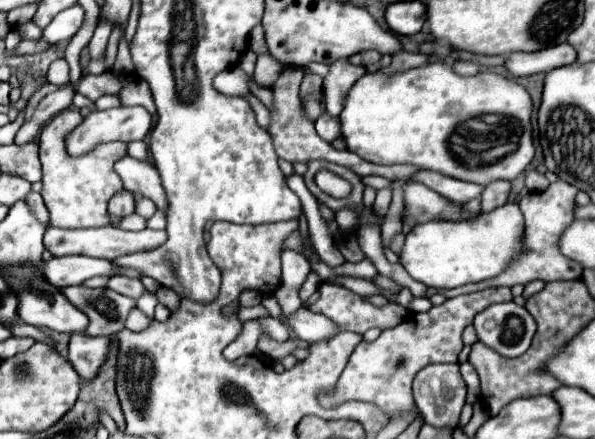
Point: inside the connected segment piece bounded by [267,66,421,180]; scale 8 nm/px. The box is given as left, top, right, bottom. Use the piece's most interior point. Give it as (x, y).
(295, 140)

